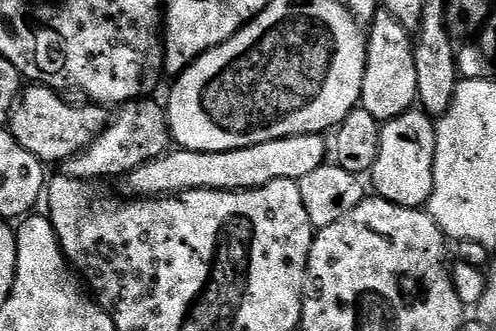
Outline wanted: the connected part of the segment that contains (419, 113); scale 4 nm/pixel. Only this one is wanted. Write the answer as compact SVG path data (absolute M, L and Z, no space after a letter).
M420 108L411 109L403 116L384 123L381 128L379 160L375 160L371 171L373 186L377 189L374 191L391 204L399 204L412 210L424 207L433 191L436 139L437 127L434 119Z

